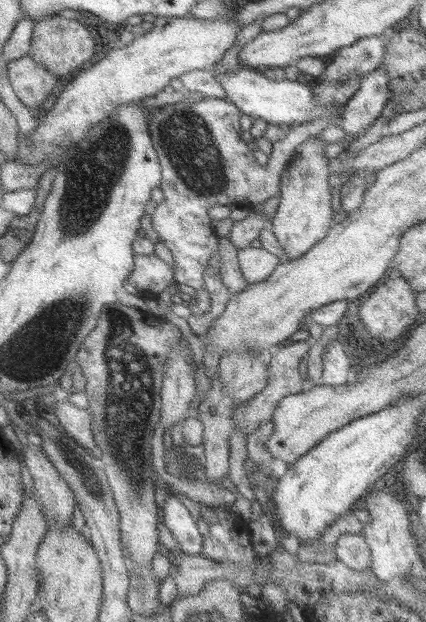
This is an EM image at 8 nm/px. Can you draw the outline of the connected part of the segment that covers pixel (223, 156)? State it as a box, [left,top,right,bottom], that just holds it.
[148,98,329,290]

